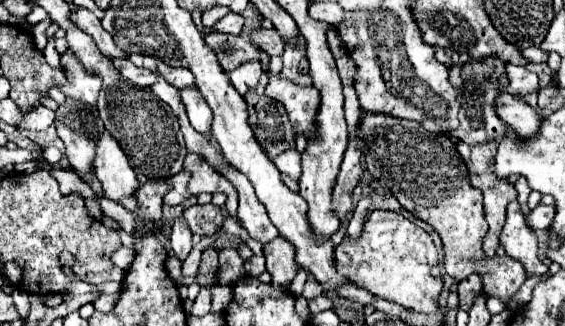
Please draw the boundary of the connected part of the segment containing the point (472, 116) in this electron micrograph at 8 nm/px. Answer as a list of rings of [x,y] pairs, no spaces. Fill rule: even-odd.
[[[483,57],[483,59],[469,59],[461,65],[461,77],[463,85],[461,89],[461,109],[459,109],[459,129],[453,131],[453,137],[459,141],[465,141],[467,145],[481,145],[487,141],[501,141],[509,127],[501,121],[495,109],[495,97],[503,93],[501,77],[505,75],[505,63],[499,57]]]

